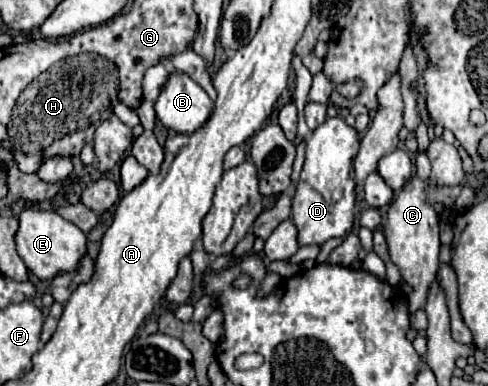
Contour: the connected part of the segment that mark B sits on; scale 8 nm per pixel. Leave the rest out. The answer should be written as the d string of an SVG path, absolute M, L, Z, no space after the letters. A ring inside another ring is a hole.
M171 72L159 98L155 100L157 118L173 132L195 132L207 122L213 100L187 74Z

